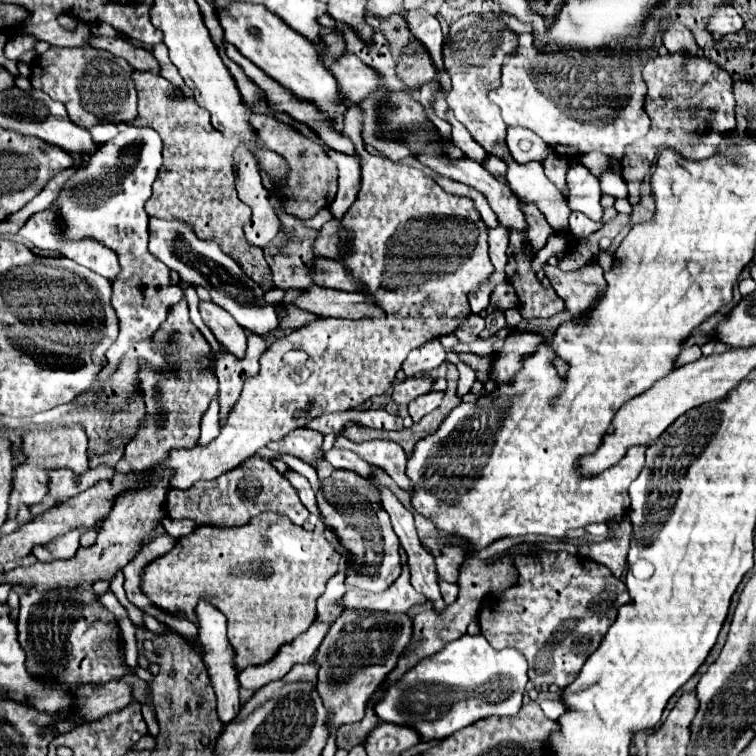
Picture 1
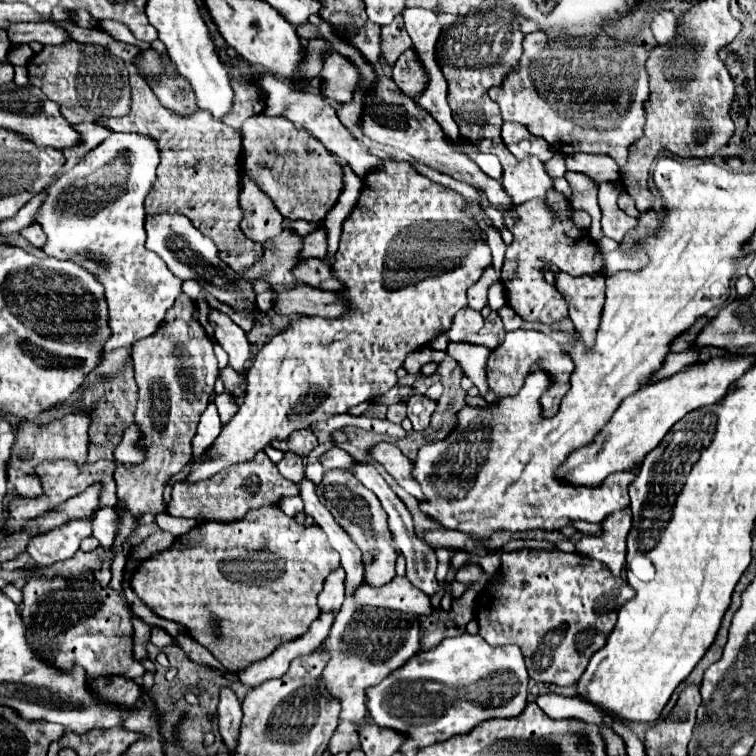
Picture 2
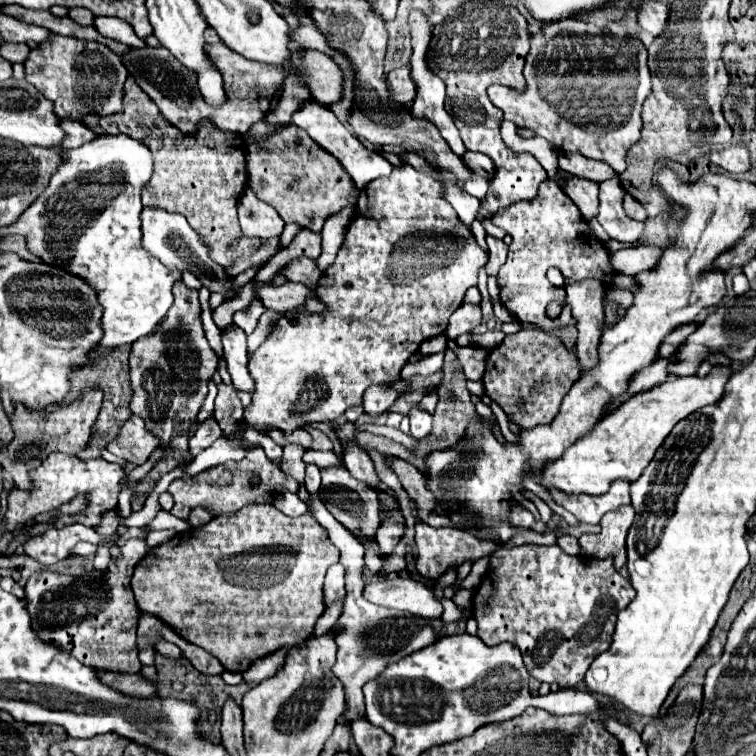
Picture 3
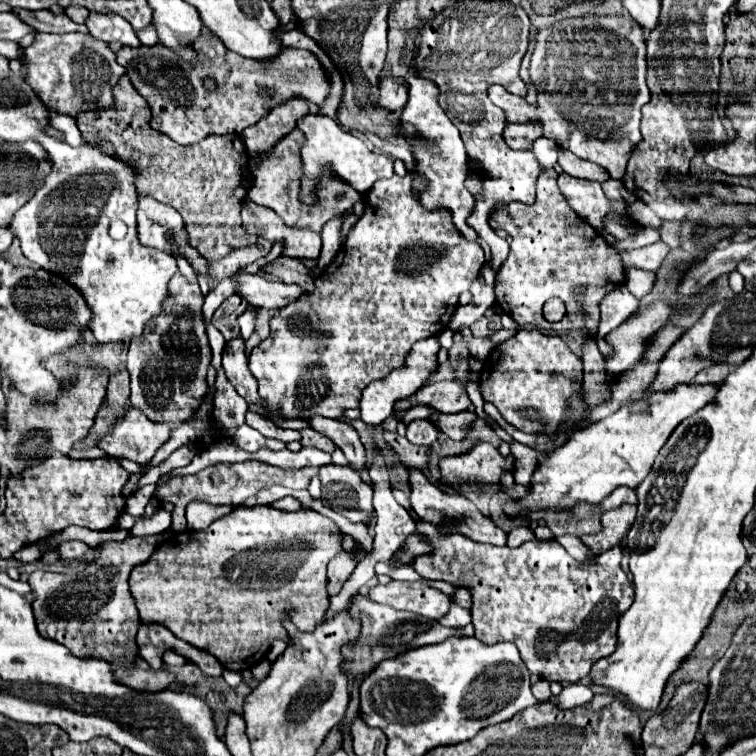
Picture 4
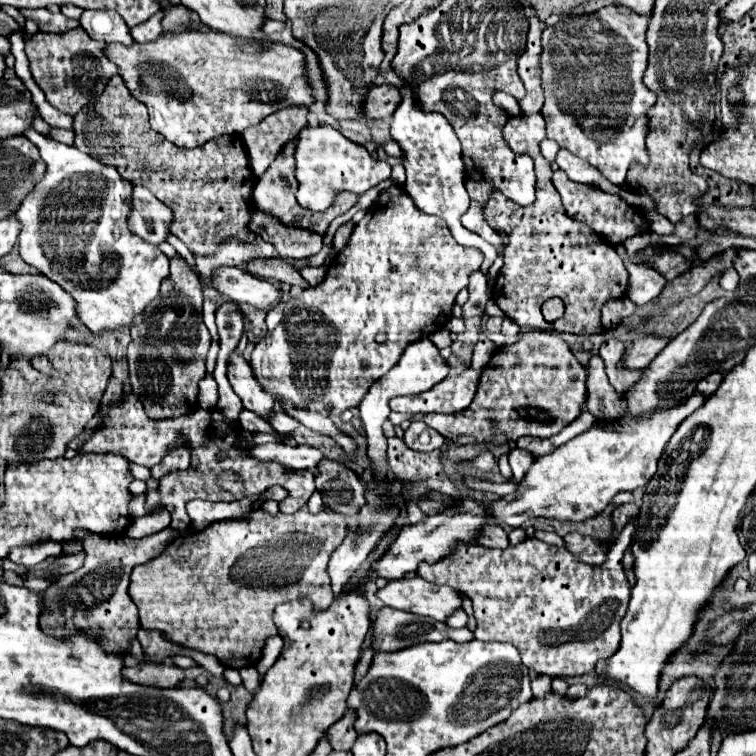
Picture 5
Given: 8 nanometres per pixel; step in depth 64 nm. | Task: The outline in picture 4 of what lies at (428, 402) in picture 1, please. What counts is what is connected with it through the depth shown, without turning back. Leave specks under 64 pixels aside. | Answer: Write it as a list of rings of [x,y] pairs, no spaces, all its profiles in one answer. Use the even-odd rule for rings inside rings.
[[[426,418],[422,420],[412,420],[408,424],[408,432],[406,432],[406,438],[412,442],[412,444],[418,444],[418,446],[432,446],[434,440],[436,440],[436,428],[432,428],[432,424],[428,424]]]

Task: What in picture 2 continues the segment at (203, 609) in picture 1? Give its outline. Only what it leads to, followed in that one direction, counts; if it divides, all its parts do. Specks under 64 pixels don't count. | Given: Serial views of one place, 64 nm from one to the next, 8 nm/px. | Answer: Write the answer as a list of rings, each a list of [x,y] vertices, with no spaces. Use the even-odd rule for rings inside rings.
[[[222,688],[220,704],[218,704],[218,724],[220,724],[220,734],[222,734],[228,750],[232,750],[236,746],[240,720],[242,720],[242,710],[240,710],[240,702],[238,702],[234,690]]]

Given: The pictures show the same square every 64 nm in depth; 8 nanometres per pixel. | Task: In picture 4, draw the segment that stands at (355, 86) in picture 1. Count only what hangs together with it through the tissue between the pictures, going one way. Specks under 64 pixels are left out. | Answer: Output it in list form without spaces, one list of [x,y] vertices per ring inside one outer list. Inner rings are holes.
[[[202,34],[194,42],[194,48],[198,52],[198,58],[194,62],[180,60],[170,48],[162,46],[160,42],[152,48],[122,46],[120,50],[116,50],[118,64],[126,68],[134,88],[146,98],[152,108],[152,128],[168,134],[178,144],[194,144],[208,134],[240,134],[244,128],[258,124],[258,120],[264,118],[276,104],[282,104],[292,96],[304,96],[308,102],[320,106],[330,94],[330,76],[318,62],[316,54],[312,54],[310,50],[286,48],[284,52],[280,52],[280,56],[272,60],[248,60],[244,56],[236,56],[236,52],[228,52],[228,48],[224,48],[224,42],[212,34]],[[206,76],[216,80],[216,92],[206,92],[202,88],[202,80]]]

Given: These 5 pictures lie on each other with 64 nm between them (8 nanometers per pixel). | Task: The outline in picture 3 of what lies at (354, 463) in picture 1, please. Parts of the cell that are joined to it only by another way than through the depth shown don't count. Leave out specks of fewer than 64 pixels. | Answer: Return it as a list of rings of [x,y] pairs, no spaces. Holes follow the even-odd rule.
[[[306,450],[304,452],[304,462],[306,464],[316,464],[320,468],[330,468],[330,466],[342,466],[344,456],[336,454],[334,450]]]

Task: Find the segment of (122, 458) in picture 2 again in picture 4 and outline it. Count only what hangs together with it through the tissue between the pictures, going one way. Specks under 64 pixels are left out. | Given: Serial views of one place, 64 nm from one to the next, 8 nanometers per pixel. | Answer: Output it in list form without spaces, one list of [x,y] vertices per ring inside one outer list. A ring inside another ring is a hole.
[[[130,408],[124,420],[100,440],[100,448],[114,458],[134,460],[144,466],[168,438],[170,428],[166,424],[154,424],[140,410]]]

